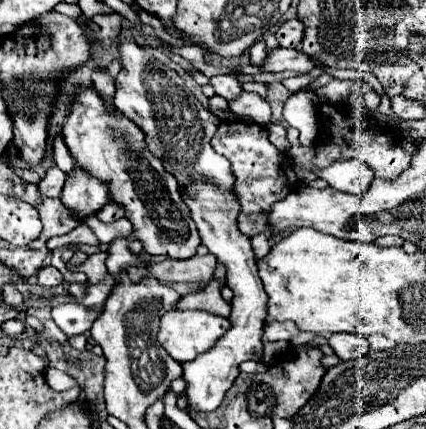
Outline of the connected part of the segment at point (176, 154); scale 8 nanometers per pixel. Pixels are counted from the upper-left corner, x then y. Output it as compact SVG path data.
M121 32L117 36L117 44L119 44L119 58L123 60L123 68L117 74L117 92L115 92L115 106L117 110L127 116L143 134L145 134L145 144L149 148L149 152L153 156L157 156L165 170L169 174L173 174L177 178L179 184L179 194L183 198L183 202L187 204L187 208L191 210L191 218L197 224L199 236L203 240L203 244L209 248L211 254L217 256L219 262L223 262L227 266L227 286L233 290L233 312L229 316L231 322L231 330L215 344L215 348L211 348L209 352L205 352L203 356L199 356L197 360L191 360L189 364L183 364L183 380L187 382L185 394L189 398L189 412L211 412L215 408L221 406L225 392L233 386L239 370L237 366L245 360L261 360L263 358L263 322L265 322L265 304L267 304L267 296L255 266L255 254L249 242L249 236L245 236L239 228L237 228L237 216L241 212L241 202L237 198L237 192L233 188L235 184L235 176L231 172L229 160L219 156L213 148L211 148L211 138L217 132L217 124L219 120L201 106L201 102L191 94L191 90L187 88L187 84L183 82L183 78L171 68L167 66L167 56L159 50L141 50L141 46L135 42L131 32Z

